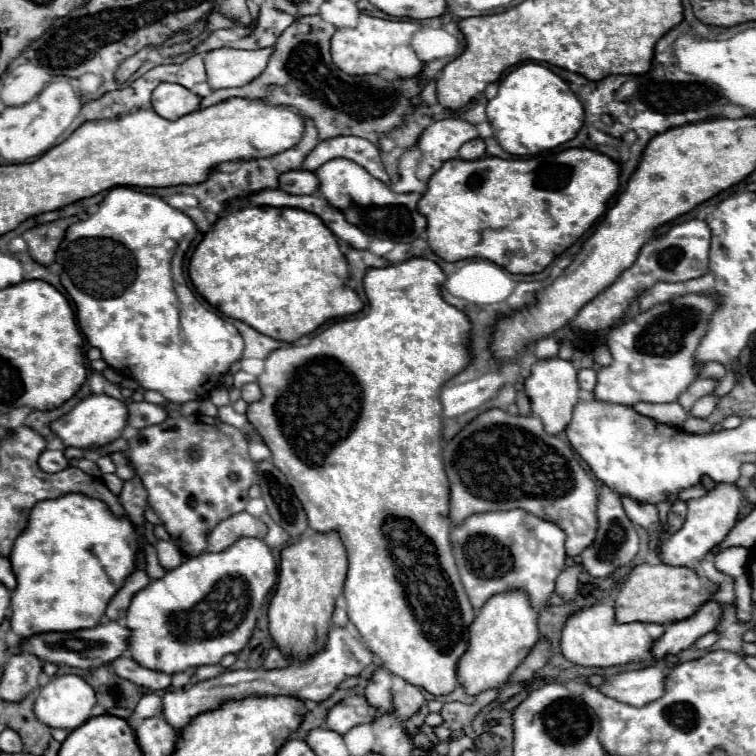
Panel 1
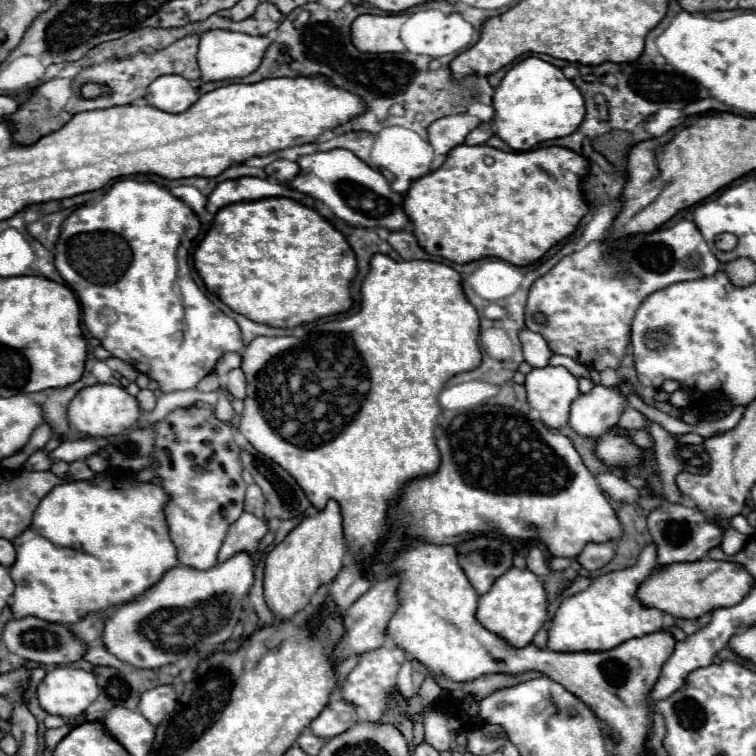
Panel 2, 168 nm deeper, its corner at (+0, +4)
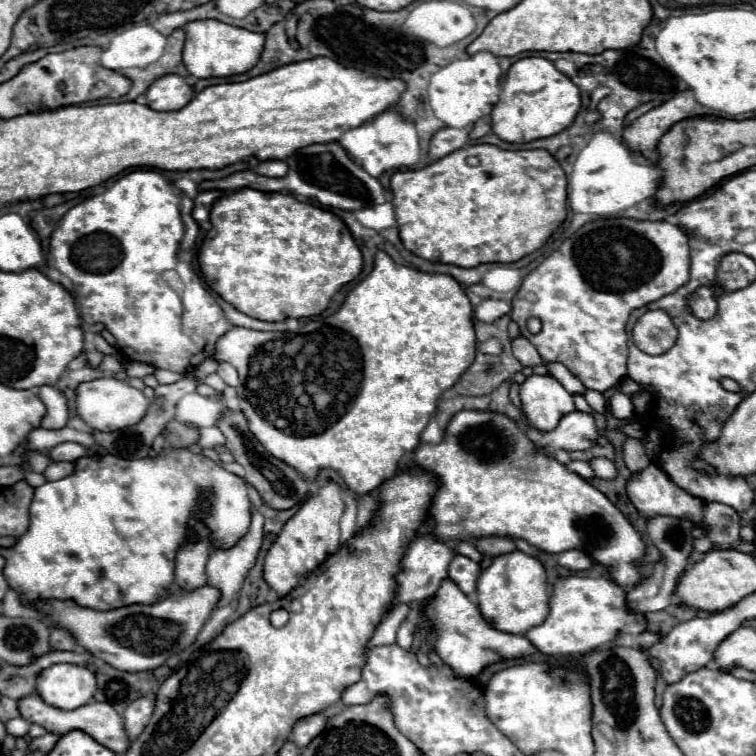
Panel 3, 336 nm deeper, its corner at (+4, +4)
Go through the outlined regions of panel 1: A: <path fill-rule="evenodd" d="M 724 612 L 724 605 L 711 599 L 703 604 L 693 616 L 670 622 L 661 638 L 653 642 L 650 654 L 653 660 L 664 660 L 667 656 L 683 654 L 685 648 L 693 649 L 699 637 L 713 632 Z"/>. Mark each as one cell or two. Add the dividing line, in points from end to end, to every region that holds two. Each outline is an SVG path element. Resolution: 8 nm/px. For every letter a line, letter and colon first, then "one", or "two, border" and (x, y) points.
A: one

